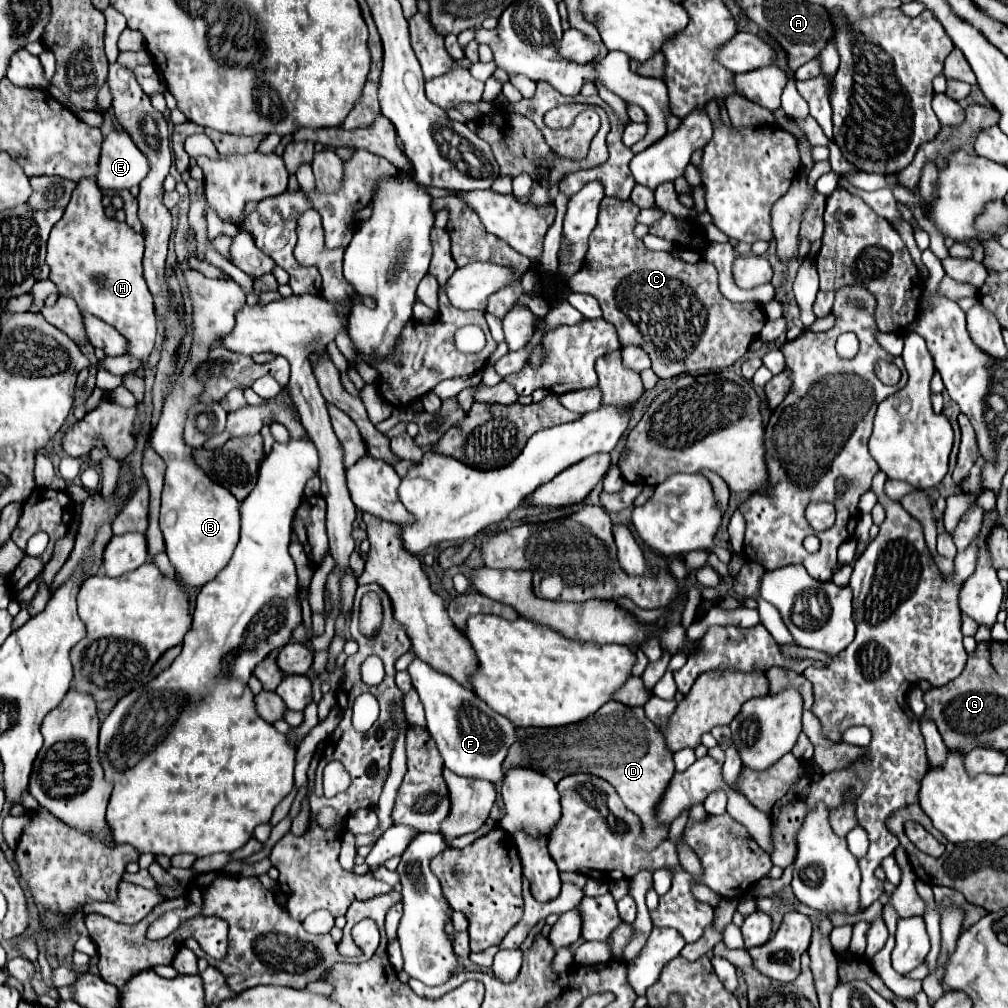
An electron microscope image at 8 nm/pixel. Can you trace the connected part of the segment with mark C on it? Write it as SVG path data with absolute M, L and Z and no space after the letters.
M604 197L600 203L598 225L590 235L590 249L586 253L580 273L576 273L568 285L576 293L588 293L598 299L604 319L618 331L622 345L640 345L652 359L652 369L660 379L670 379L682 373L694 373L700 369L726 369L742 359L752 339L758 337L766 323L766 315L756 303L732 303L720 295L718 271L708 261L686 263L672 257L668 251L650 251L642 239L634 235L636 217L640 207L632 199Z

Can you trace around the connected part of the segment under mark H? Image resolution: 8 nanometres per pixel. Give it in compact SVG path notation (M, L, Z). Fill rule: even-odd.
M84 177L78 181L76 189L72 191L72 199L66 205L64 217L52 227L48 239L48 265L50 265L50 279L58 285L62 295L70 295L80 311L92 313L104 323L112 325L124 339L128 341L128 355L134 355L144 365L154 349L156 339L156 317L154 317L154 303L152 293L142 277L142 253L144 253L144 235L134 233L126 223L116 219L108 219L102 207L102 191L98 189L92 177Z

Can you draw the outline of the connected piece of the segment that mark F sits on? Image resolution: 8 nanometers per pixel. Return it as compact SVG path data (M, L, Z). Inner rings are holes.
M414 657L410 661L408 673L426 711L426 729L436 741L444 765L456 775L488 779L490 783L498 785L504 779L502 765L508 755L508 749L516 741L514 723L492 711L472 689L466 689L452 677L432 669L420 657Z

